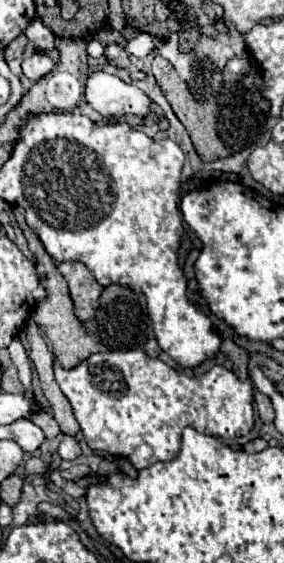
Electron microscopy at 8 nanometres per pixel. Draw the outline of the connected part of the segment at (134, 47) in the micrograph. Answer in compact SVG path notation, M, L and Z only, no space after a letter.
M140 33L132 41L128 41L128 45L126 45L128 55L134 55L138 59L144 59L146 55L150 55L156 49L158 49L158 39L156 37L152 39L152 35L148 35L148 33Z

